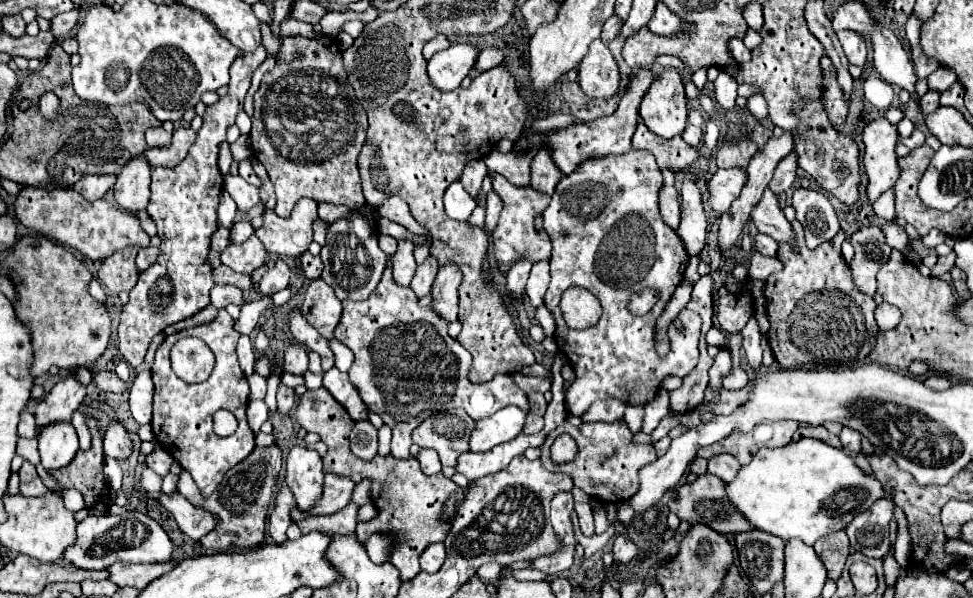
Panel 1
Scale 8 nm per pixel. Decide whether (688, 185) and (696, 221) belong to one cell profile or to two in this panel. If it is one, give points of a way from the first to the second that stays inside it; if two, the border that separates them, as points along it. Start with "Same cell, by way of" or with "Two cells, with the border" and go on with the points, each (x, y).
Same cell, by way of (693, 203)

